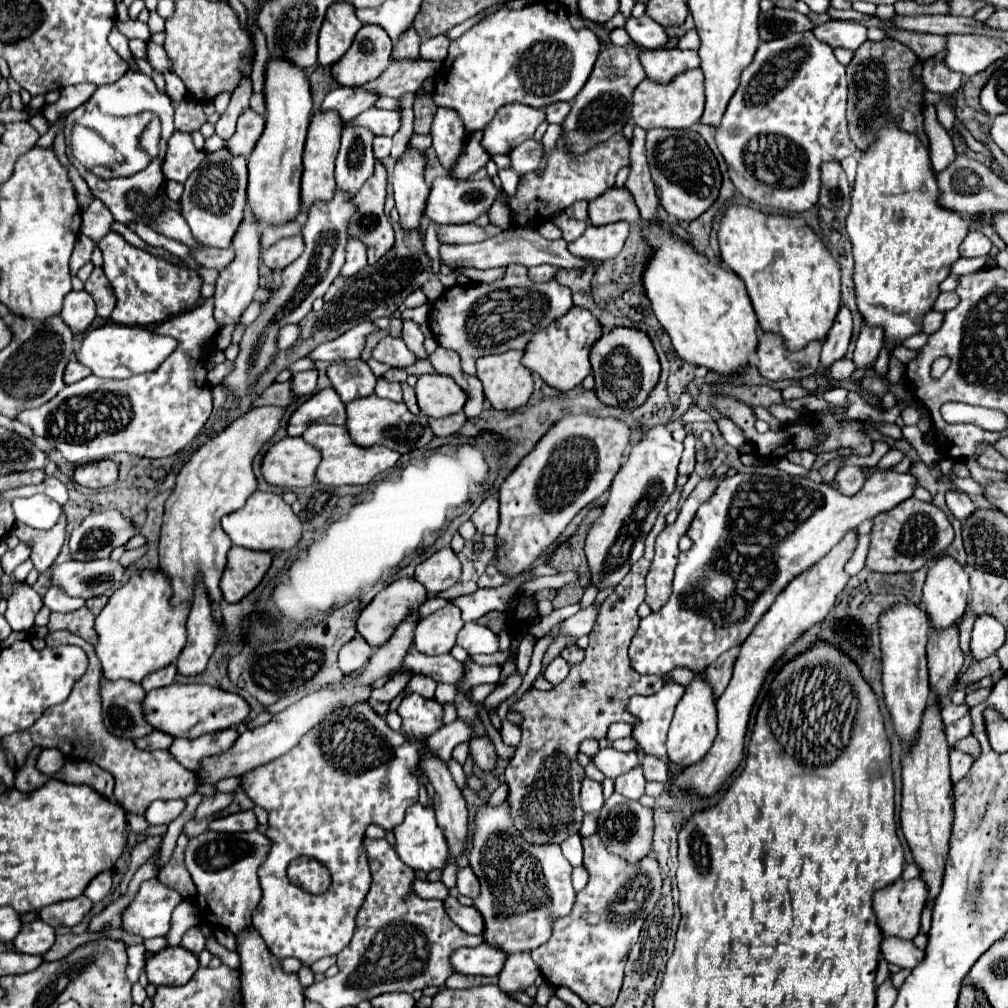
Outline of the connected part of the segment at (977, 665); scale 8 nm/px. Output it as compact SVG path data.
M991 656L991 658L983 660L983 662L971 662L971 666L961 674L961 678L957 682L957 688L965 686L965 684L971 684L971 682L977 682L977 680L981 680L985 676L991 676L999 668L1001 668L1001 664L999 664L997 656Z

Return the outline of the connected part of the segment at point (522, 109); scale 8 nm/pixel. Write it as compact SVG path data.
M507 104L497 110L491 124L485 126L483 148L489 154L511 154L515 146L529 140L545 120L545 110L525 104Z

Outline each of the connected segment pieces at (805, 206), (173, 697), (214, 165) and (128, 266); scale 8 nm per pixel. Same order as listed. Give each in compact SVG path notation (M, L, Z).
M799 32L787 38L763 42L753 62L743 70L741 84L733 94L727 112L717 128L717 148L729 166L733 186L749 200L781 212L805 212L819 202L821 164L855 154L847 118L847 78L845 66L837 62L833 50L819 42L813 32Z
M173 682L167 688L147 692L143 698L143 718L147 718L147 722L151 722L155 730L181 738L197 738L201 734L227 730L239 722L245 722L247 714L249 714L249 706L241 696L223 692L207 684Z
M227 148L207 154L201 166L187 178L185 192L179 200L181 216L191 228L191 234L197 242L215 248L229 248L237 232L237 226L243 220L247 204L247 158L233 158Z
M117 232L105 234L97 246L103 252L103 270L117 296L117 306L111 312L113 322L125 326L159 324L171 316L191 310L201 300L201 278L195 270L179 268L163 258L151 256L149 252L131 246Z

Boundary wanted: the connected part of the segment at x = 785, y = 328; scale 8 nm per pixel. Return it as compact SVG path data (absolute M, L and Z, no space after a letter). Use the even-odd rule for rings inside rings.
M733 204L719 220L717 238L723 264L745 282L759 326L765 332L783 336L789 350L801 350L811 340L829 334L841 306L839 264L801 216L765 214Z

